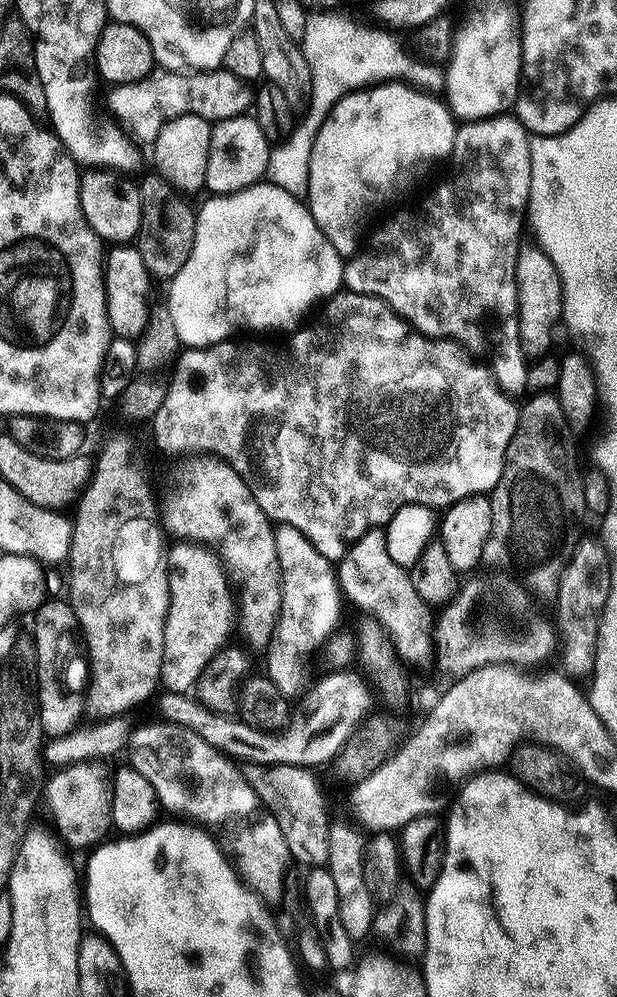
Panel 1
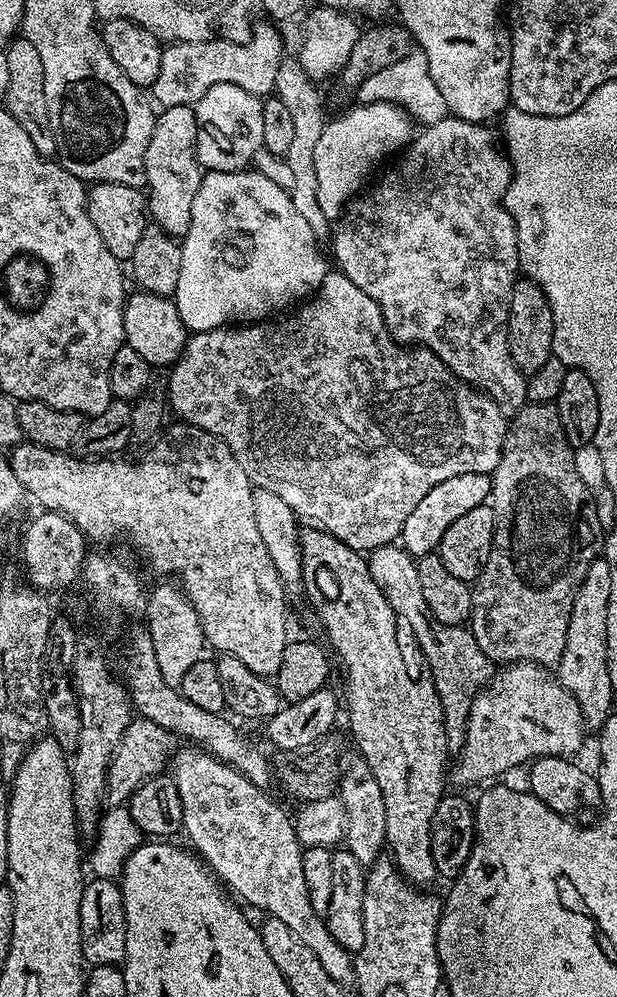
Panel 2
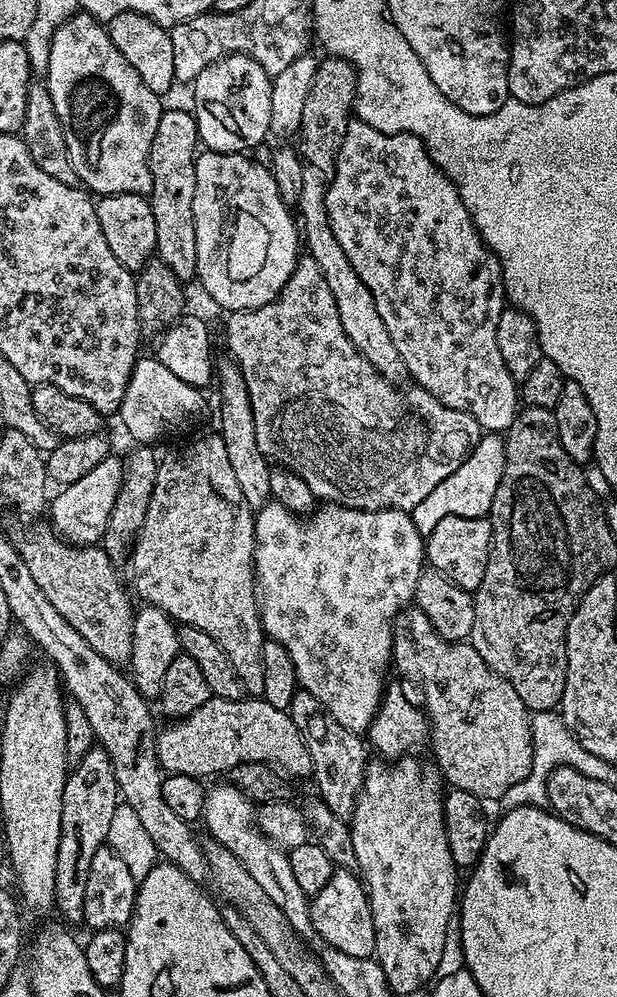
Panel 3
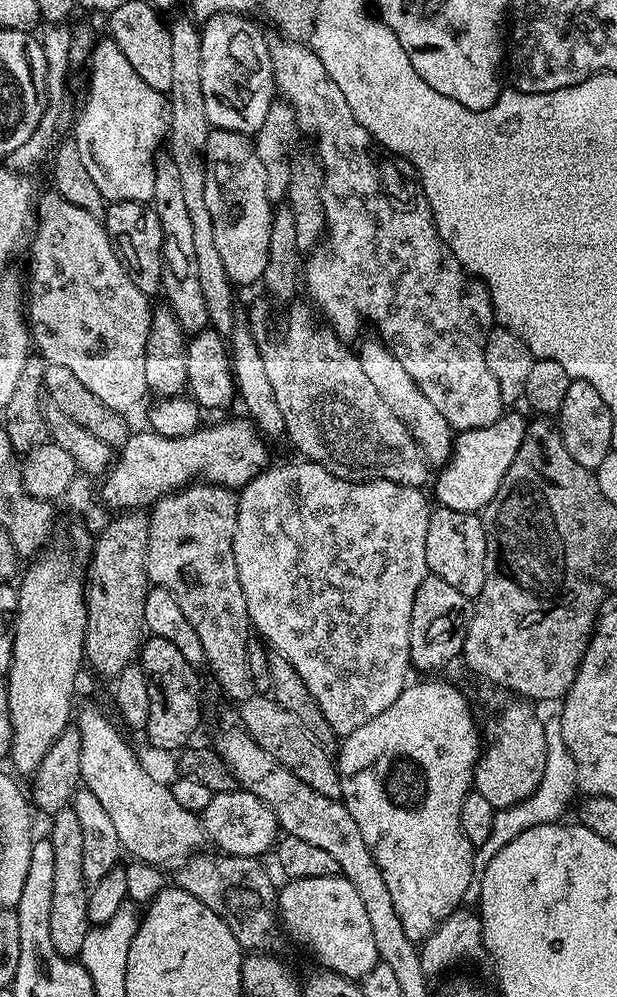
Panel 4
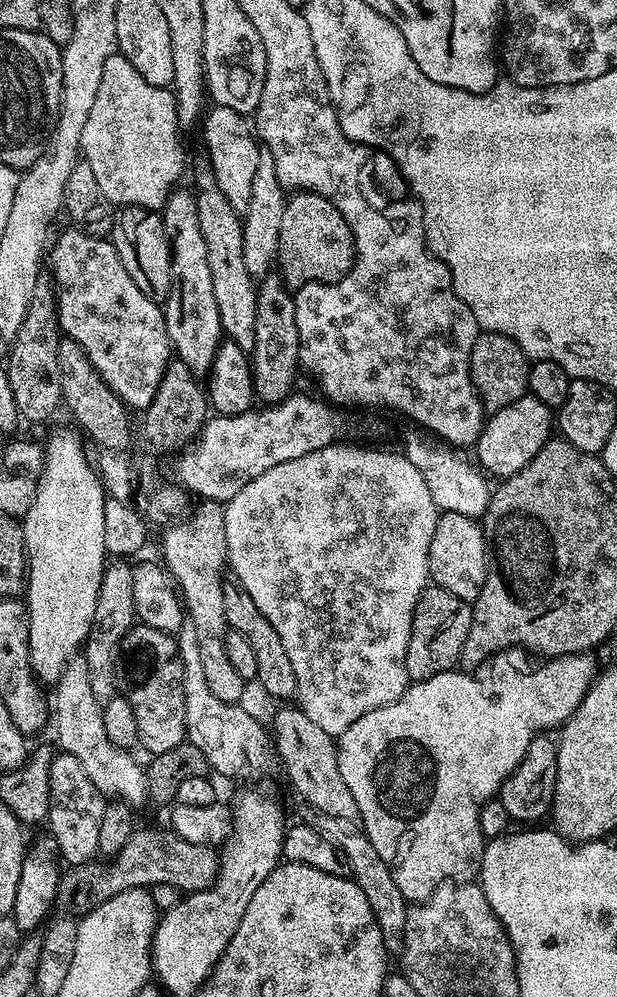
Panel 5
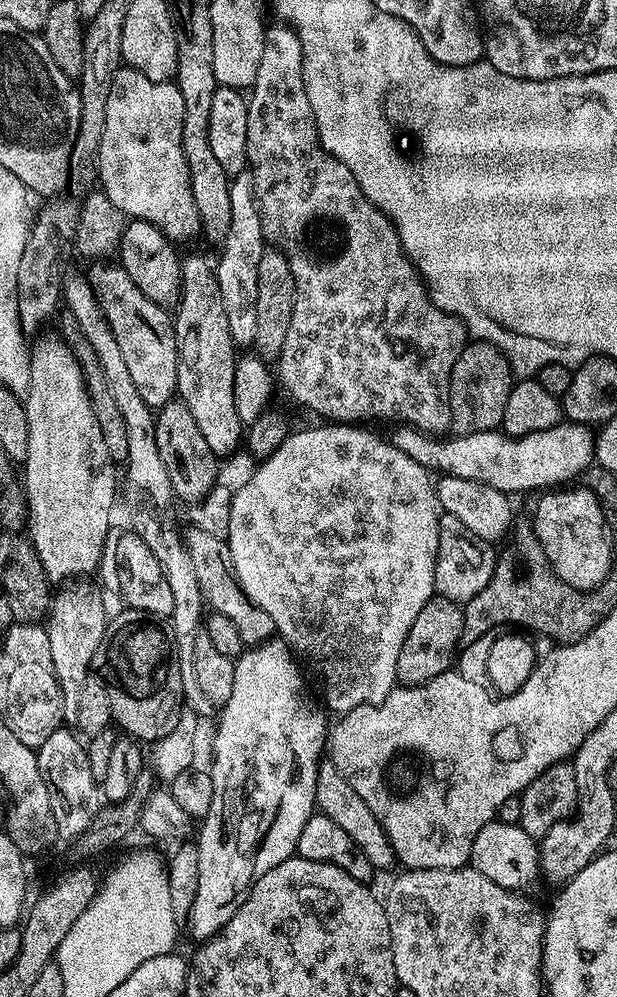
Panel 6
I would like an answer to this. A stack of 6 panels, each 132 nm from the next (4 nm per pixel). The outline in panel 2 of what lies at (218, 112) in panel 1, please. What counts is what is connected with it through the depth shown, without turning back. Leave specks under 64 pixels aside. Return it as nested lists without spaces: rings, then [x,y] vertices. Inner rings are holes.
[[[263,26],[248,44],[231,44],[213,38],[202,44],[168,44],[162,54],[158,78],[152,84],[150,96],[161,109],[191,104],[195,106],[212,86],[233,84],[250,94],[267,98],[276,90],[278,66],[282,59],[280,36]]]

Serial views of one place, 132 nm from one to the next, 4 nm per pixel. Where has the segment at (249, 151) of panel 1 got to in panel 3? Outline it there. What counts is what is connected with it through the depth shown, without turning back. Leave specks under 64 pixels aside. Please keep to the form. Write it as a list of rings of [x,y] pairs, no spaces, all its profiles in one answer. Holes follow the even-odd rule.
[[[225,54],[220,60],[215,60],[202,74],[198,74],[194,81],[192,96],[196,99],[196,108],[194,115],[198,134],[200,135],[199,143],[210,152],[243,152],[247,153],[248,148],[256,148],[267,137],[271,128],[271,99],[270,90],[272,89],[271,77],[262,69],[260,63],[255,62],[249,56],[239,54]]]

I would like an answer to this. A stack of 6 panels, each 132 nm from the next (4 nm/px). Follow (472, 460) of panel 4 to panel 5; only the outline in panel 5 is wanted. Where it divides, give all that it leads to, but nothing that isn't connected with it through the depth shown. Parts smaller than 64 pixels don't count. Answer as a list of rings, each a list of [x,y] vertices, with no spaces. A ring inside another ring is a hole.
[[[525,394],[510,406],[502,406],[485,419],[484,428],[474,445],[474,453],[480,461],[479,467],[489,477],[507,478],[518,474],[534,454],[550,439],[554,432],[554,412],[547,408],[538,398]]]

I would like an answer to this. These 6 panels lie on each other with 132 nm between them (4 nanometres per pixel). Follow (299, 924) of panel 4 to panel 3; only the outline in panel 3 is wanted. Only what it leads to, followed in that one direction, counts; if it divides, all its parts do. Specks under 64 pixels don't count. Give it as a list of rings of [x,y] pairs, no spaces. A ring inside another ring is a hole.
[[[337,867],[333,871],[330,882],[326,882],[326,886],[322,886],[322,890],[318,890],[318,894],[311,897],[310,903],[312,905],[312,925],[317,937],[323,943],[334,946],[338,950],[342,950],[342,954],[350,954],[354,958],[366,958],[375,953],[374,918],[368,905],[368,894],[363,879],[355,871]]]

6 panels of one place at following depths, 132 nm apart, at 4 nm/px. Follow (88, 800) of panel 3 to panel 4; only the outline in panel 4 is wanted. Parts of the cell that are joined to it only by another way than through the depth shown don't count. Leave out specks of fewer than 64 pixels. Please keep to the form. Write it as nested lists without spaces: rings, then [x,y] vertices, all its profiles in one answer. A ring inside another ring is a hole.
[[[66,807],[51,817],[50,839],[54,846],[54,899],[50,905],[50,939],[54,950],[69,958],[79,957],[82,942],[90,927],[88,922],[88,893],[90,885],[82,874],[82,826],[73,808]]]

